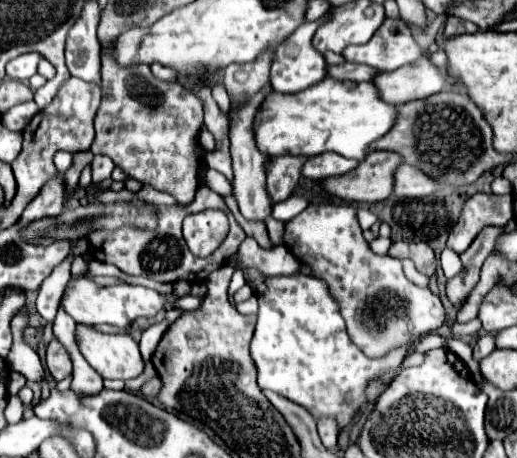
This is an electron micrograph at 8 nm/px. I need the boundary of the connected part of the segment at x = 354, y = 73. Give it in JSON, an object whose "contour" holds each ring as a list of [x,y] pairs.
{"contour":[[[340,63],[340,65],[328,65],[328,77],[332,79],[346,79],[346,81],[372,81],[376,75],[376,69],[368,65],[356,65],[356,63]]]}

